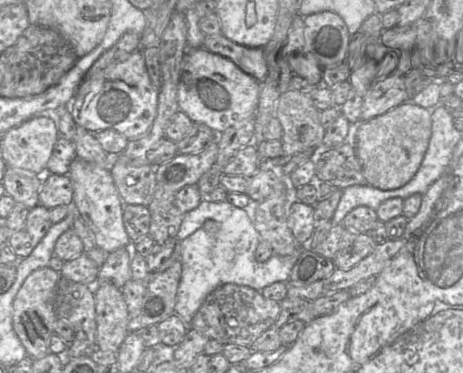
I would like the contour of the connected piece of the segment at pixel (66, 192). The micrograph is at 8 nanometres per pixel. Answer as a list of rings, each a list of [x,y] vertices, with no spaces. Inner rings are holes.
[[[45,173],[39,192],[39,204],[52,209],[57,206],[71,205],[73,186],[68,175]]]

